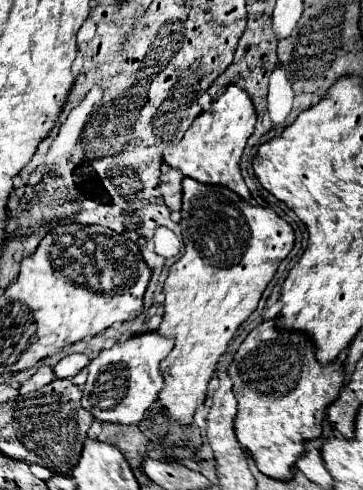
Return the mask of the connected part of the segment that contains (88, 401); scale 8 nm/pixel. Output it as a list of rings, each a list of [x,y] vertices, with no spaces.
[[[146,331],[120,341],[110,349],[102,349],[98,357],[94,357],[88,365],[88,379],[82,391],[82,407],[100,421],[114,421],[122,425],[140,423],[144,413],[162,391],[164,379],[160,361],[166,359],[172,345],[174,339],[162,337],[158,331]]]

